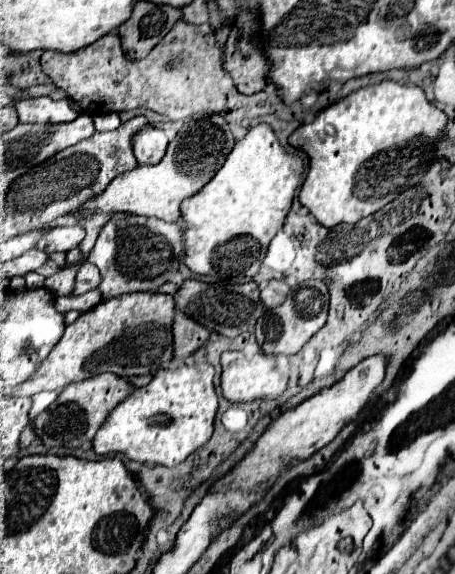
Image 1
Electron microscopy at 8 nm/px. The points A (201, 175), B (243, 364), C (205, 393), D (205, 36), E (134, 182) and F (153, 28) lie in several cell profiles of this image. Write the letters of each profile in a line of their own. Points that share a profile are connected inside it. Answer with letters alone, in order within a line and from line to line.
A E
B
C
D
F

